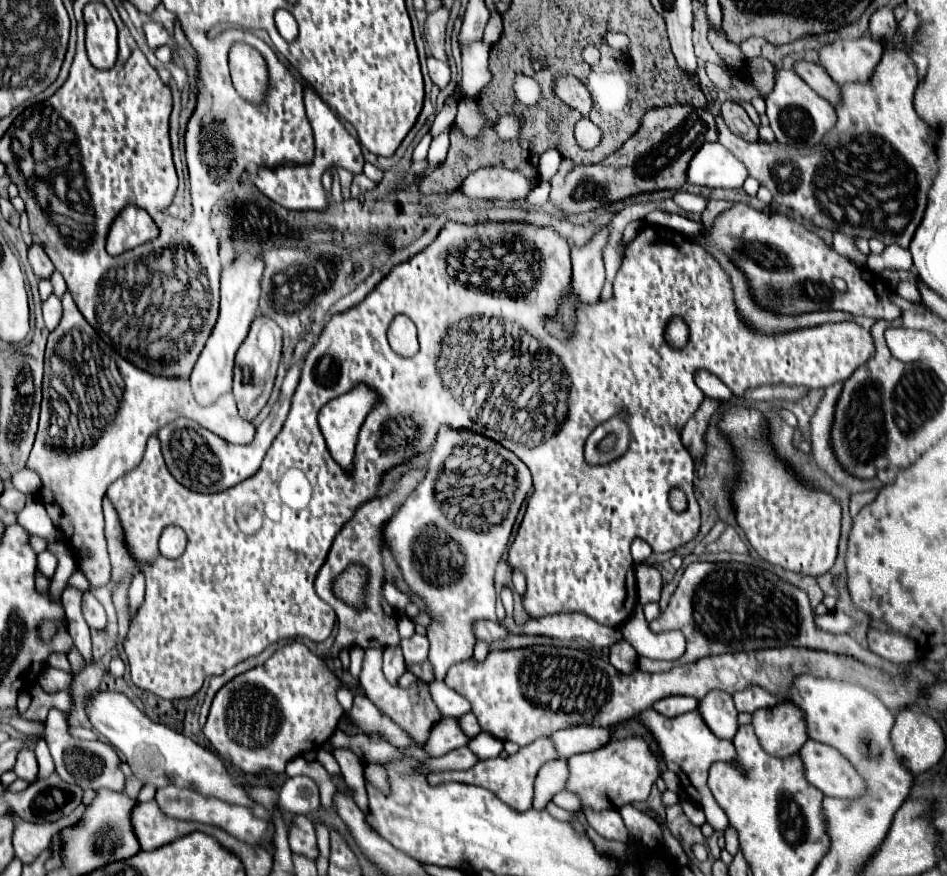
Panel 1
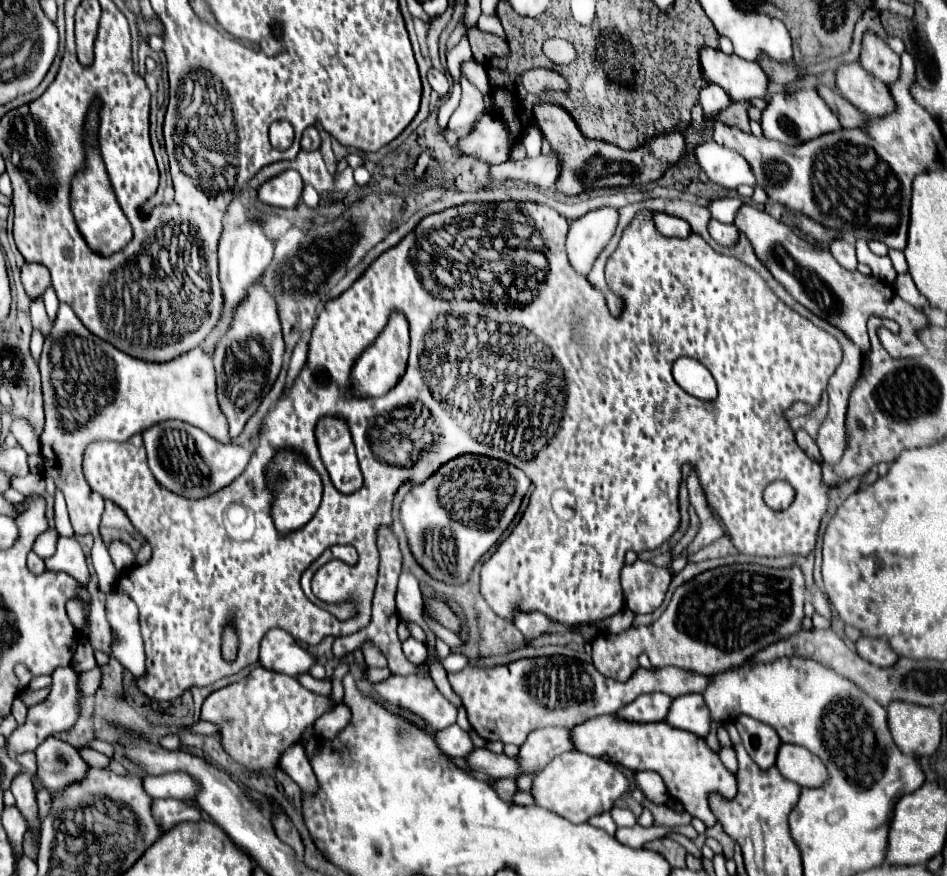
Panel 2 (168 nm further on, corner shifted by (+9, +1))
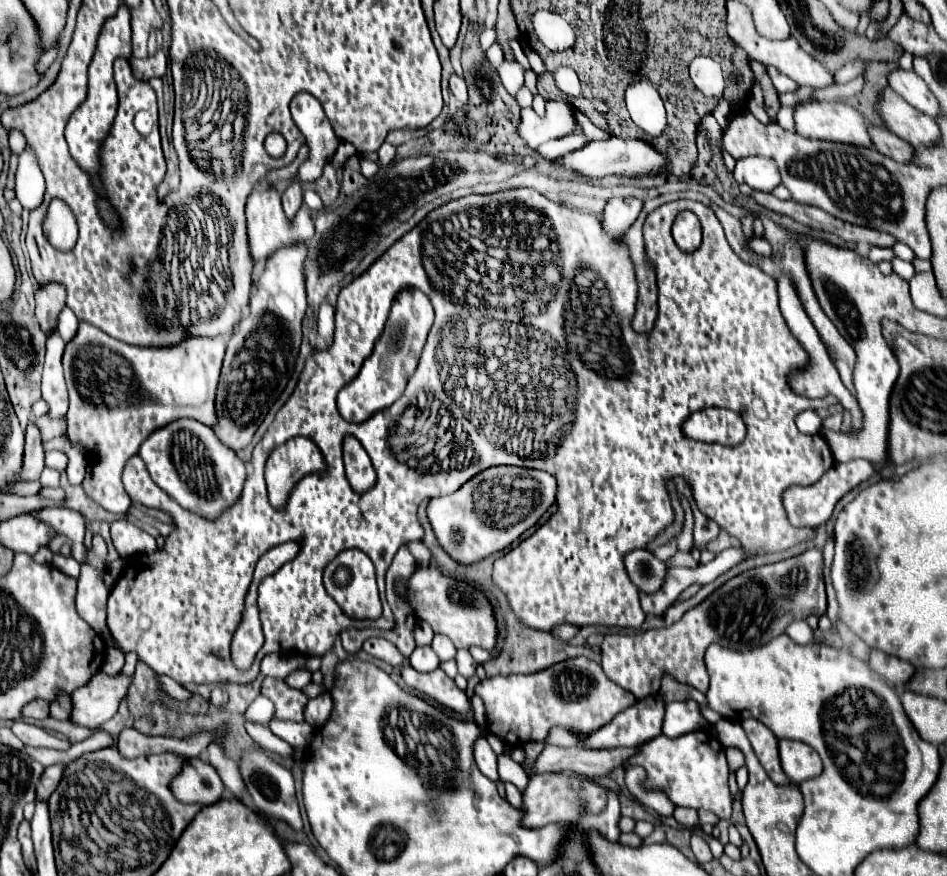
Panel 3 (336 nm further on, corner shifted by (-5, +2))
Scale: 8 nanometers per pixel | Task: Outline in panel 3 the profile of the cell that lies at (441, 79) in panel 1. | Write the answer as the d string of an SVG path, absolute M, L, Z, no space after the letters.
M452 75L452 77L450 77L450 91L454 93L454 97L456 97L460 103L466 103L466 101L468 101L466 83L464 83L462 77L458 77L458 75Z

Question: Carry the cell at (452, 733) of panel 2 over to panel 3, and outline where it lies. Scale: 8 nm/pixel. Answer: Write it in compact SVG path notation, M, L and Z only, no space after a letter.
M478 739L478 743L474 745L474 757L476 757L476 765L478 769L492 779L494 783L500 779L498 777L498 769L496 769L496 753L490 749L486 739Z

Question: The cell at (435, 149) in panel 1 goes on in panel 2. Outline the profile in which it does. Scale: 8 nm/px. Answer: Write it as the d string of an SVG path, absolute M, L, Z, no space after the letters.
M462 76L462 100L456 112L452 114L448 128L452 128L454 132L466 132L474 124L474 120L484 112L484 96Z

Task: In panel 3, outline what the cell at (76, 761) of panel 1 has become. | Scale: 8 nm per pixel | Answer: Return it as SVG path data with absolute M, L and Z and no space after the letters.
M54 765L54 767L46 767L46 769L44 769L44 775L42 775L40 785L38 785L38 789L36 789L36 799L46 801L46 799L50 797L50 793L54 791L54 787L60 783L62 767L64 767L64 765Z

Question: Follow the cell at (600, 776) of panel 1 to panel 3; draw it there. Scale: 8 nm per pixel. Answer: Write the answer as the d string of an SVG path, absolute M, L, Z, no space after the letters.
M538 773L530 779L528 787L522 793L522 827L544 827L550 823L566 823L578 819L582 809L598 813L606 801L606 789L598 783L584 781L580 777L566 777L558 773Z

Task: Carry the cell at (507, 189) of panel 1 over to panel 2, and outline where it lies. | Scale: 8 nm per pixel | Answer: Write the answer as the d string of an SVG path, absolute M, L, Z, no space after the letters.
M538 156L536 160L508 160L498 166L490 166L490 176L498 182L516 180L522 184L534 184L540 188L550 188L558 176L558 160L556 156Z

